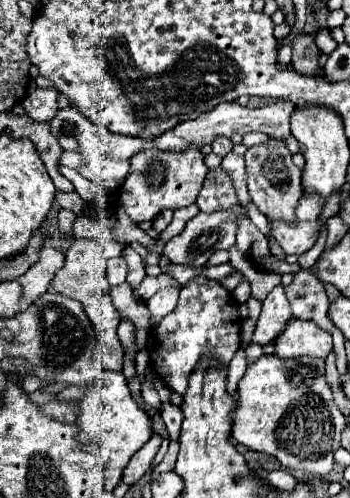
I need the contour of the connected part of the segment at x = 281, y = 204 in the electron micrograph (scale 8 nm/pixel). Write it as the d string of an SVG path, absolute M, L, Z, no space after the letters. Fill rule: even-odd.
M270 139L266 145L250 147L244 155L246 161L246 175L248 175L248 193L254 205L268 217L268 219L294 219L294 209L298 199L302 197L300 187L300 169L292 163L292 153L280 139Z

